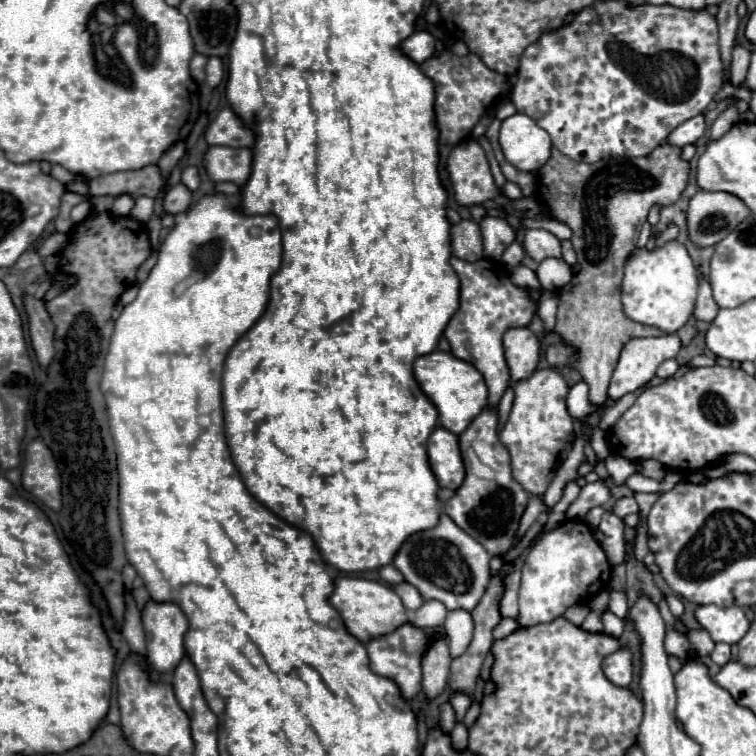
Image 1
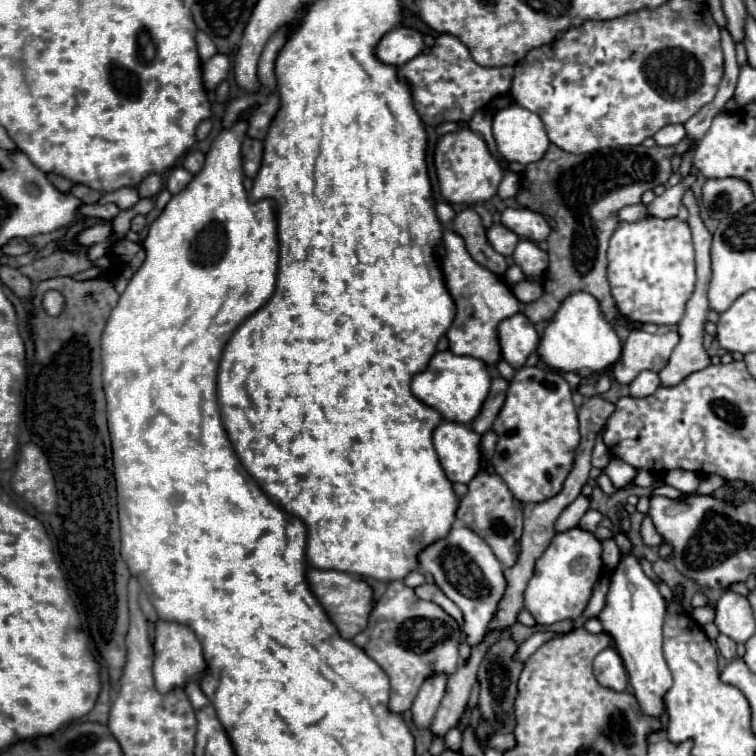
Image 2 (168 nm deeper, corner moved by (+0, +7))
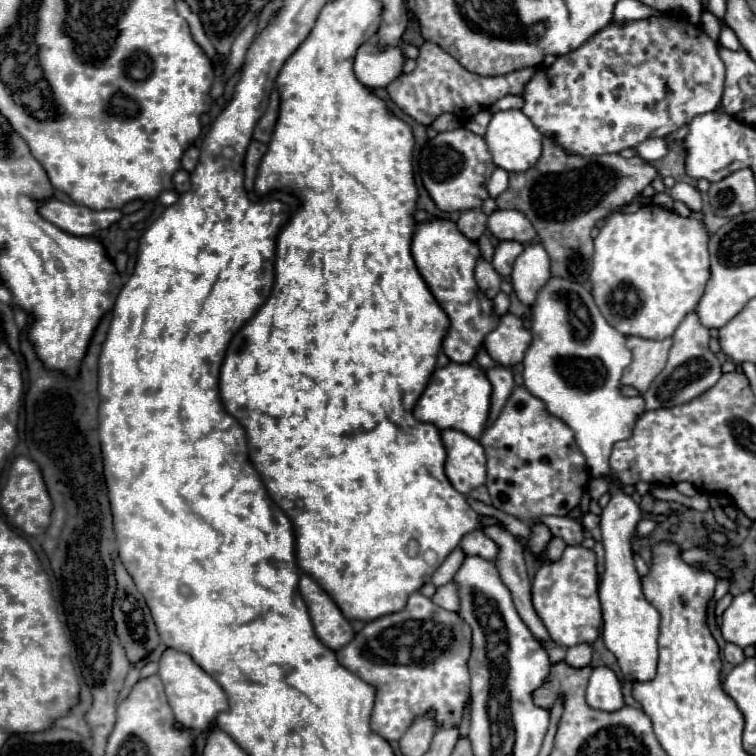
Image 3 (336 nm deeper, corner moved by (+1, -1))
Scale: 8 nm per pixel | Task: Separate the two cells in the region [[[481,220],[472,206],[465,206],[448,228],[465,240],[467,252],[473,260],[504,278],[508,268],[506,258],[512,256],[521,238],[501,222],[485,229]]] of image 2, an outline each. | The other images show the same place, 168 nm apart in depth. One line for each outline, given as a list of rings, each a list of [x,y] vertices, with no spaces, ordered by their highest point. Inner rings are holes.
[[[465,206],[452,219],[448,228],[465,240],[467,252],[473,260],[504,278],[508,263],[506,258],[501,256],[501,253],[497,253],[489,244],[486,229],[481,220],[480,215],[472,206]]]
[[[501,222],[495,223],[486,229],[486,236],[491,247],[505,258],[512,256],[518,241],[521,240],[516,233],[513,233],[511,229],[507,229]]]

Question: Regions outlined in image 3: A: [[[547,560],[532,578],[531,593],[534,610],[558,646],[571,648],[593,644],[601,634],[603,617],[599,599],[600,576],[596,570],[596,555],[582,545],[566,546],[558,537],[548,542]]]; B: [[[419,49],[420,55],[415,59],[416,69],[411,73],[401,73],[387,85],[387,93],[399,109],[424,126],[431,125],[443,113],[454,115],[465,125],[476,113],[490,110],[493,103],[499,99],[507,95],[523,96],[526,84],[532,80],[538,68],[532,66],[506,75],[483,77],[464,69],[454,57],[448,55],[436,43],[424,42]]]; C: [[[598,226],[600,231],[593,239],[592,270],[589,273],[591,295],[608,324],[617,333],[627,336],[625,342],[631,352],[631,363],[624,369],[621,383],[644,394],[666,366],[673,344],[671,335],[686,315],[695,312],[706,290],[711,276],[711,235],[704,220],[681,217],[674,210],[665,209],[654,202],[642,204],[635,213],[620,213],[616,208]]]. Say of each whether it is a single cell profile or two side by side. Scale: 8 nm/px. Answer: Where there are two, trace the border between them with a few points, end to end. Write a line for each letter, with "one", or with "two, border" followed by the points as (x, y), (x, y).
A: two, border (567, 546), (562, 551), (559, 559), (555, 561), (547, 560)
B: one
C: two, border (627, 336), (637, 335), (656, 340), (670, 338)

